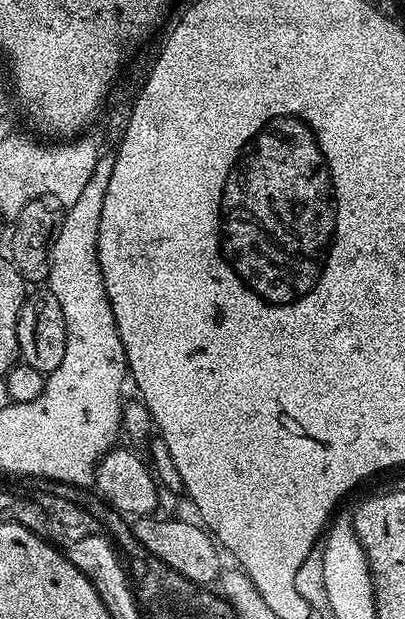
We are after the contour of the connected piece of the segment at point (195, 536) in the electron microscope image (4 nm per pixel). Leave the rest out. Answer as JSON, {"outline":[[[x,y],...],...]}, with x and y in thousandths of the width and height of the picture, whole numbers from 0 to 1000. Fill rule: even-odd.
{"outline":[[[346,834],[328,842],[336,845],[328,847],[321,863],[341,880],[390,898],[390,905],[400,905],[420,918],[430,918],[430,924],[459,931],[459,937],[496,943],[531,942],[548,926],[543,916],[548,889],[521,861],[481,842],[442,843],[435,837],[385,835]]]}

